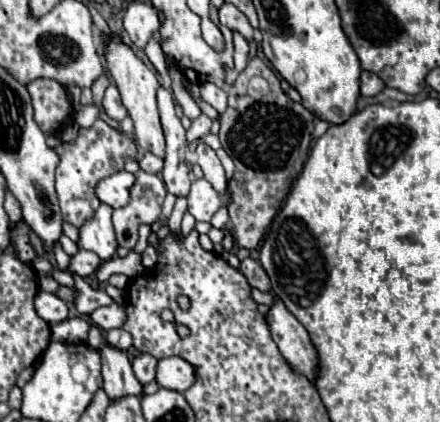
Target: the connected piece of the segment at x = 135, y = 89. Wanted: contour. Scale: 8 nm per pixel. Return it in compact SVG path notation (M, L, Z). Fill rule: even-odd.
M110 34L108 42L106 42L106 50L104 50L104 60L106 60L106 70L110 72L114 84L118 86L120 94L122 94L122 102L134 122L134 136L138 146L144 152L152 152L156 156L164 156L164 132L158 120L158 106L156 106L156 90L158 90L158 78L156 74L146 68L146 64L132 52L132 48L128 44L122 42L120 36Z

